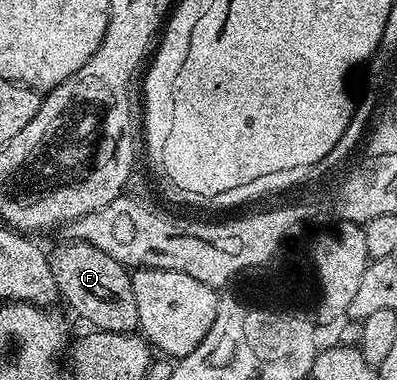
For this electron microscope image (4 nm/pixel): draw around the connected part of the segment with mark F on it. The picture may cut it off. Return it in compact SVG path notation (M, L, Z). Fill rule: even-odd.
M63 240L60 246L50 247L47 255L49 268L53 268L53 280L59 289L59 298L67 301L81 317L97 330L108 330L118 334L138 331L137 301L128 267L113 256L93 248L88 242Z

